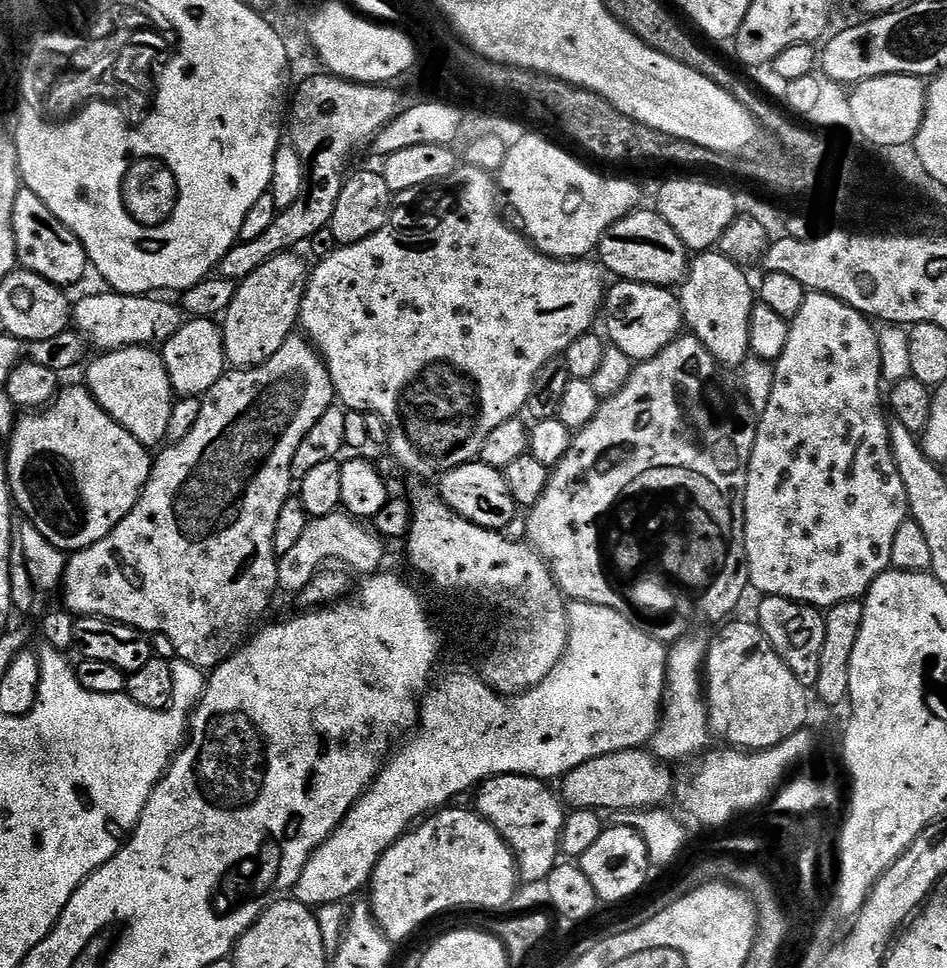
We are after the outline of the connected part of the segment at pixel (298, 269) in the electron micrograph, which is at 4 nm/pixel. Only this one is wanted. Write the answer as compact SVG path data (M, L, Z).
M295 251L278 254L237 283L234 302L222 313L224 358L233 369L264 364L274 358L274 354L282 350L282 342L297 331L300 307L308 289L310 264L296 255L300 254Z

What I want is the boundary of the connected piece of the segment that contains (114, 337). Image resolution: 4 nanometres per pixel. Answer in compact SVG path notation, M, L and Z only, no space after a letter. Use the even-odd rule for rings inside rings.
M103 290L93 296L84 296L75 301L72 310L72 324L75 331L84 337L101 353L117 352L119 348L137 346L163 346L186 322L186 316L168 298L157 298L152 294L126 296L123 292Z

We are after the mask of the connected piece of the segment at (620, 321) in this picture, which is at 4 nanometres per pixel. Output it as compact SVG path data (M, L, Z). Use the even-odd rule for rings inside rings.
M620 280L616 285L609 287L606 292L606 316L608 312L609 341L616 343L616 348L624 356L629 356L632 362L649 360L659 354L671 340L681 335L685 327L684 312L680 308L680 297L675 291L659 288L653 284L639 284L633 280Z

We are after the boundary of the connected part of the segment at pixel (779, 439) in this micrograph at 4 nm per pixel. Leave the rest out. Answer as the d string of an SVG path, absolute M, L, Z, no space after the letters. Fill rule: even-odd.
M808 292L802 302L802 310L790 322L786 350L782 350L779 360L775 361L772 373L772 387L767 393L768 405L758 416L756 425L756 441L748 467L748 481L744 491L744 558L746 575L751 587L757 588L764 596L781 596L787 600L797 600L800 604L810 604L813 608L827 610L838 602L859 600L867 593L868 587L883 572L889 571L894 548L894 534L898 534L898 526L909 519L906 486L902 486L902 478L898 478L898 466L894 466L892 443L890 442L889 417L886 415L886 404L880 401L882 379L882 340L876 337L873 321L843 304L838 298L827 296L821 292Z

